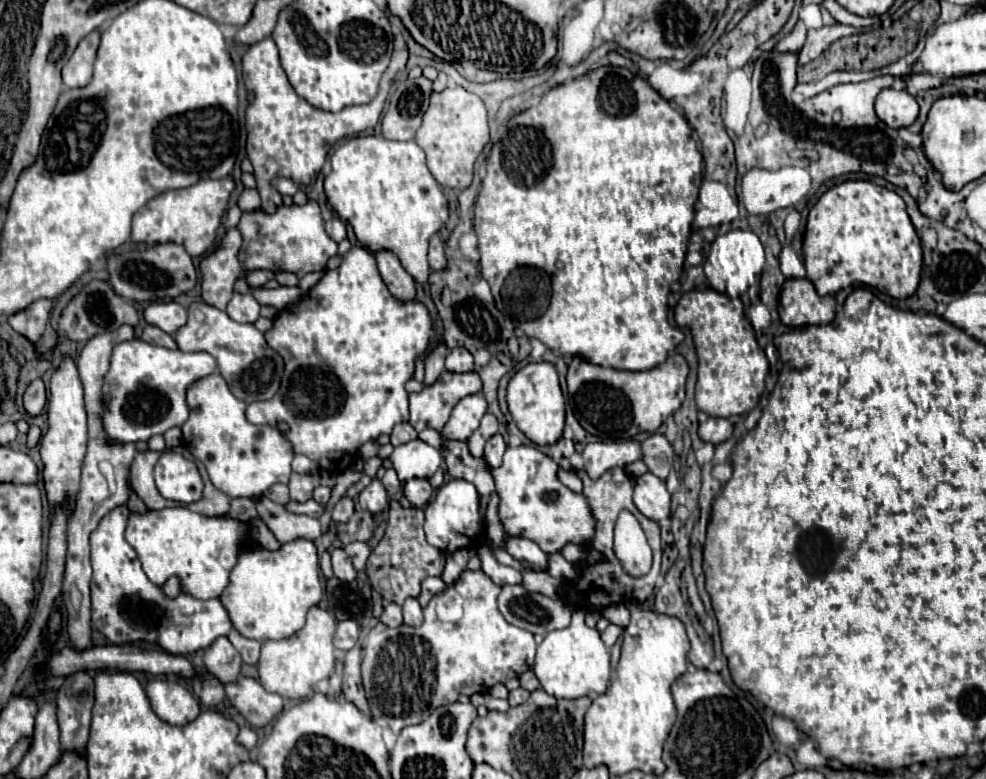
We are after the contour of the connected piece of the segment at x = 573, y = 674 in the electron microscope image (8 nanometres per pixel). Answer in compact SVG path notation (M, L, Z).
M572 607L572 623L566 629L550 631L544 637L544 641L538 645L538 651L536 651L536 663L534 663L532 671L536 673L542 689L548 695L554 695L556 699L578 699L578 697L584 697L584 695L594 695L594 693L600 695L600 693L608 691L610 671L612 671L610 669L610 649L606 649L606 645L602 643L598 629L590 629L584 623L584 615L586 615L584 609Z

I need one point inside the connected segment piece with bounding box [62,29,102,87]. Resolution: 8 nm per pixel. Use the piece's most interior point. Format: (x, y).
(77, 72)

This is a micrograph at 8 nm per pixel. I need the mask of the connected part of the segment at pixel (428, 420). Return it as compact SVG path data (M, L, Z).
M444 371L432 385L422 387L420 393L410 393L410 425L416 431L426 427L440 431L454 405L468 395L482 389L478 373L452 373Z

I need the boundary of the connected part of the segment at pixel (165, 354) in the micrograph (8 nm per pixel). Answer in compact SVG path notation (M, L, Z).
M130 339L116 345L104 383L108 407L104 411L104 427L108 439L120 443L148 441L148 437L156 433L166 433L170 427L180 427L190 415L186 391L198 379L214 373L218 373L218 367L214 357L208 353L184 353L180 349L170 351L142 339Z

